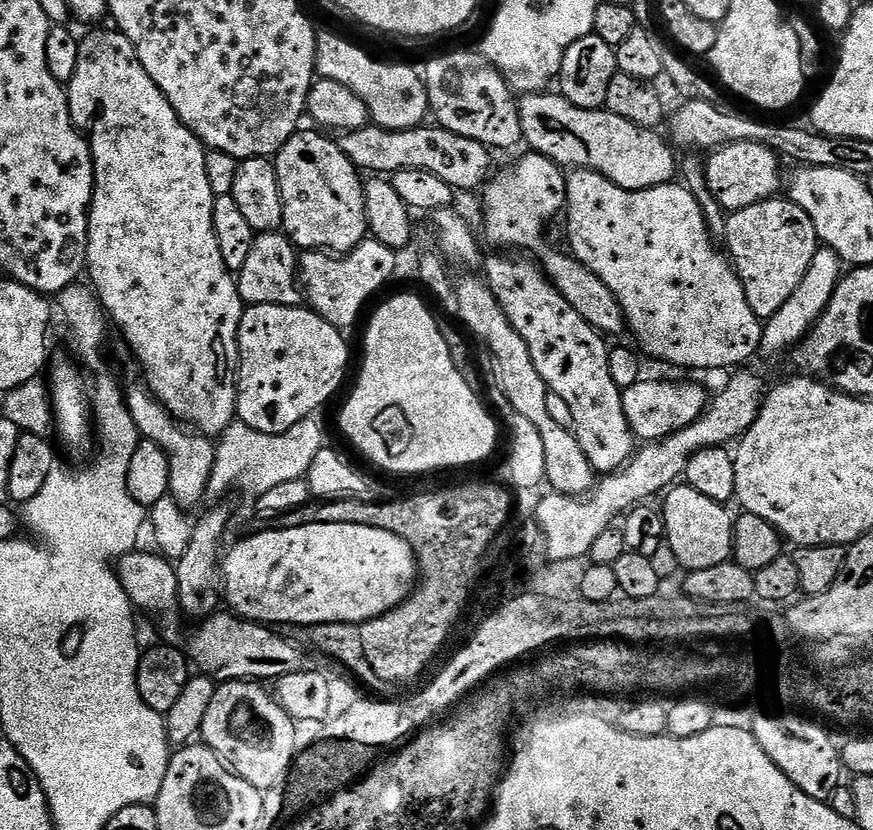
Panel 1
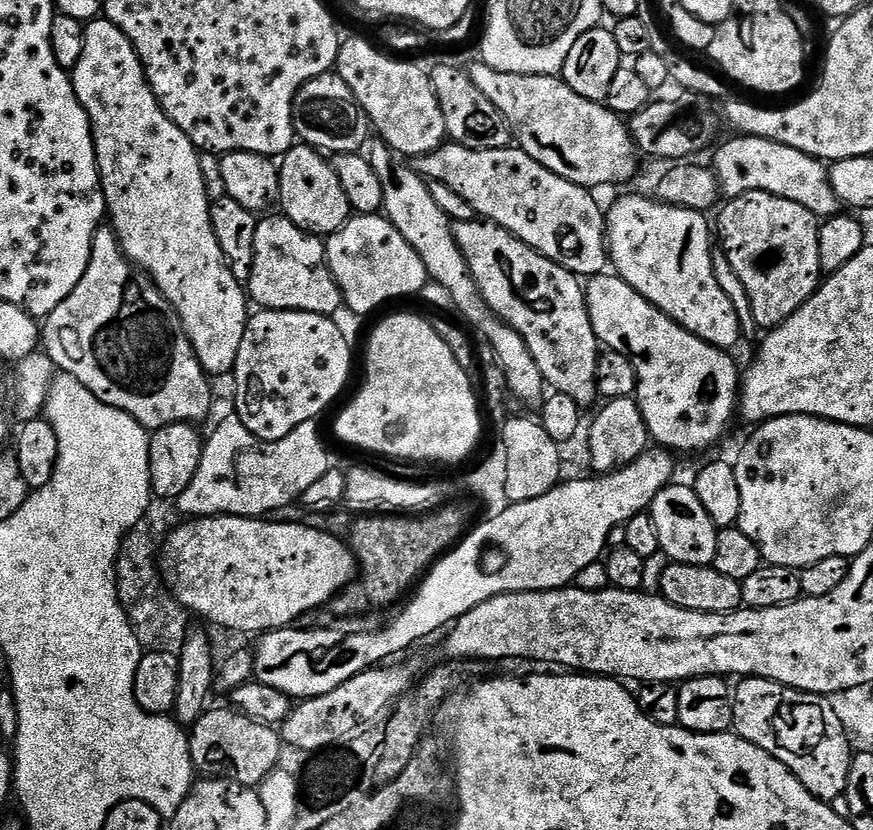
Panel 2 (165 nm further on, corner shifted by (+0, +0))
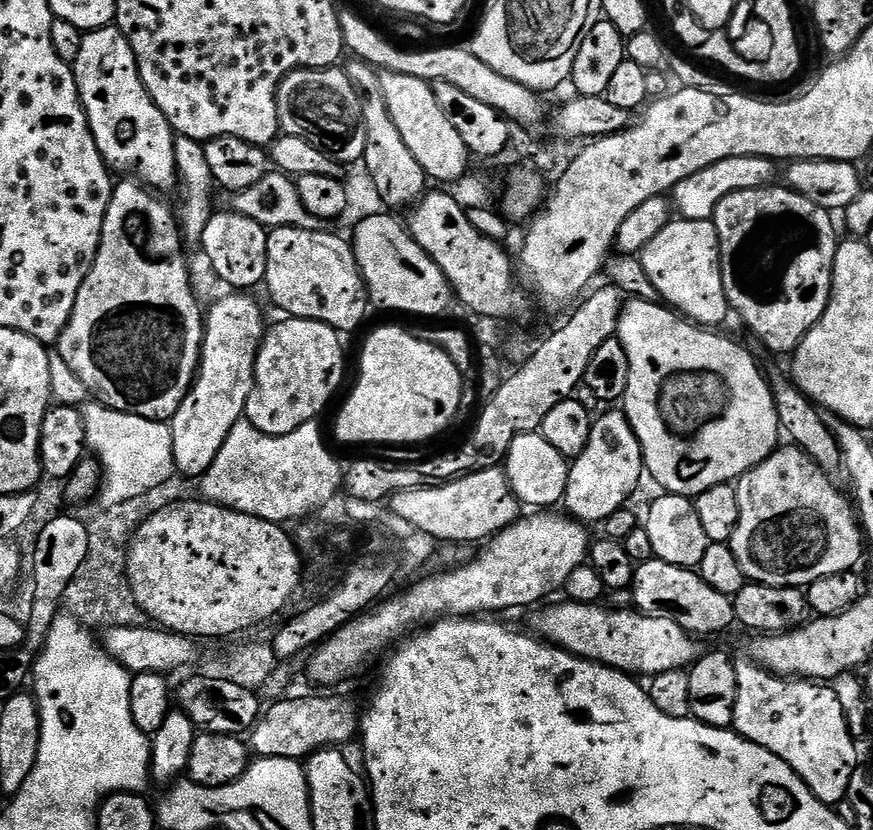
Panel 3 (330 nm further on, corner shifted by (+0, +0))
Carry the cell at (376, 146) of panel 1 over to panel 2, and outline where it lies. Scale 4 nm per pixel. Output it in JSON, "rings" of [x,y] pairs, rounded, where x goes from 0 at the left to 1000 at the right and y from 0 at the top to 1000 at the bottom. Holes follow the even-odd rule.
{"rings":[[[510,171],[493,186],[475,189],[474,201],[479,211],[487,217],[506,219],[520,229],[543,248],[546,261],[560,265],[589,282],[603,296],[607,296],[616,306],[643,318],[648,325],[666,335],[688,331],[698,322],[696,272],[694,255],[682,241],[675,228],[662,224],[621,200],[621,195],[612,195],[607,186],[603,186],[595,176],[583,176],[570,181],[543,181],[538,176],[529,176],[521,171]]]}

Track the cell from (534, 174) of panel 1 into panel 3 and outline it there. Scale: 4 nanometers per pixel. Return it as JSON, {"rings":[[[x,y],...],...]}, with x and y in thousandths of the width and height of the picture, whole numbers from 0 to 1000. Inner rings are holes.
{"rings":[[[727,359],[721,360],[716,365],[711,378],[710,378],[710,393],[708,396],[708,408],[712,412],[712,417],[717,422],[717,431],[722,431],[722,465],[717,465],[717,475],[712,483],[712,495],[716,501],[719,502],[722,513],[726,518],[726,523],[731,528],[731,533],[735,537],[735,547],[738,548],[738,561],[743,575],[748,573],[754,582],[757,583],[759,592],[762,594],[769,595],[771,598],[786,598],[789,600],[796,600],[805,595],[809,590],[813,590],[813,586],[822,586],[824,583],[832,583],[835,581],[847,580],[848,575],[853,573],[859,565],[864,561],[868,561],[874,554],[884,545],[888,545],[891,536],[895,534],[896,519],[893,517],[891,494],[888,493],[888,482],[884,478],[883,465],[881,459],[877,457],[876,449],[871,449],[871,443],[866,440],[865,434],[861,431],[860,427],[857,424],[851,424],[845,416],[838,410],[833,410],[829,405],[819,405],[819,399],[808,398],[805,394],[798,393],[796,389],[789,388],[785,382],[775,378],[771,372],[762,369],[759,365],[750,366],[749,364],[740,364],[739,361],[730,361]]]}

